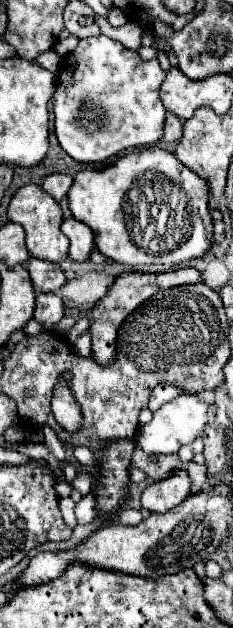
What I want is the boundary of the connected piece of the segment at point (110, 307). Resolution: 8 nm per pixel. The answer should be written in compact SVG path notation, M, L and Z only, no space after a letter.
M181 268L167 274L139 274L139 272L127 272L121 274L113 286L107 290L107 294L93 306L89 316L89 334L91 334L91 358L99 364L111 364L115 360L115 342L117 342L117 330L121 322L147 298L151 298L157 290L173 288L179 284L195 284L201 280L201 274L195 268Z

